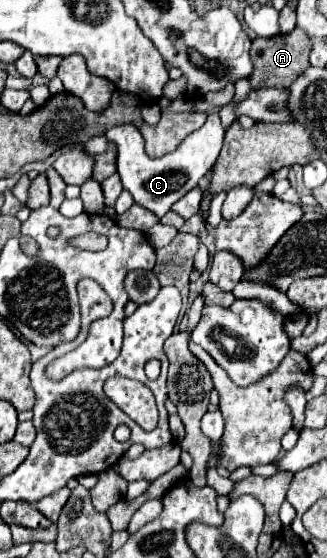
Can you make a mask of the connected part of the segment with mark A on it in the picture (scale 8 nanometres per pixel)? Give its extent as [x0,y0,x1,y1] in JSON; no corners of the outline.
[249,28,309,89]

